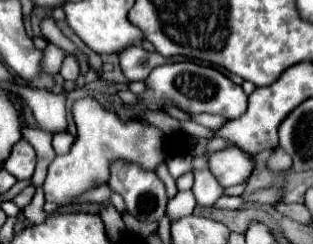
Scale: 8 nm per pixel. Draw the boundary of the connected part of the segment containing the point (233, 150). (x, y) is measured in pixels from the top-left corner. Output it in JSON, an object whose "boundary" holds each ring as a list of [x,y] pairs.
{"boundary":[[[228,147],[208,155],[208,169],[222,187],[230,187],[242,183],[252,175],[254,161],[238,147]]]}

